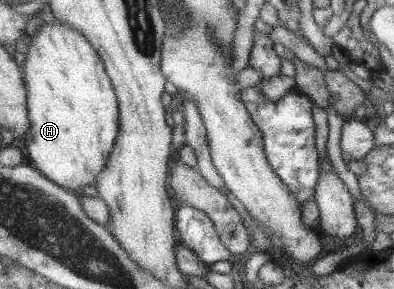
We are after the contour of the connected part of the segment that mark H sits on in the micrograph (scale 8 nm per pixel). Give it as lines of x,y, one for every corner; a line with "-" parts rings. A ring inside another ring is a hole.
63,21
46,24
30,38
21,75
26,91
29,128
21,140
21,148
33,165
49,180
74,193
82,193
83,185
94,186
107,163
118,133
118,104
103,62
97,52
78,31

